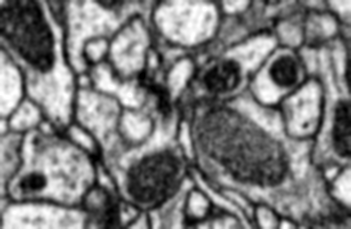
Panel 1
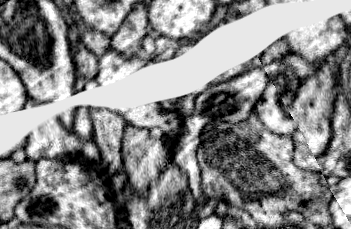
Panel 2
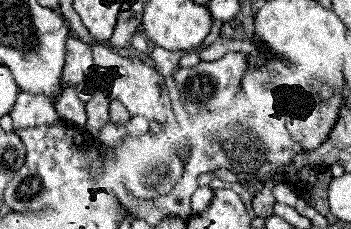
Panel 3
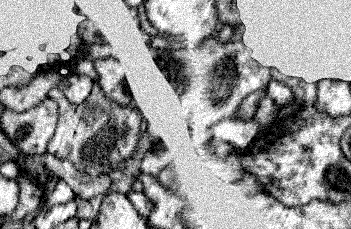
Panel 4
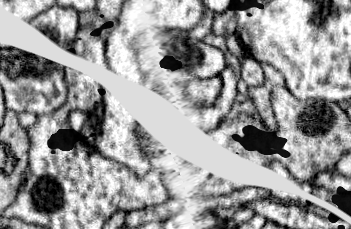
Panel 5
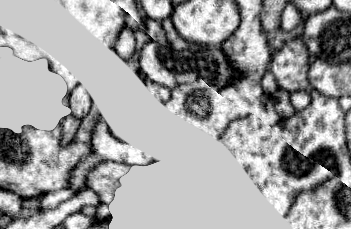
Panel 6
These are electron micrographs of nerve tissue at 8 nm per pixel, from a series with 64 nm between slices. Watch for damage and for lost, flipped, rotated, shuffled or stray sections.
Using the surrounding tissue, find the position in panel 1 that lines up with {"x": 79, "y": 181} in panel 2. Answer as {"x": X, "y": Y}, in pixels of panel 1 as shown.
{"x": 67, "y": 150}

